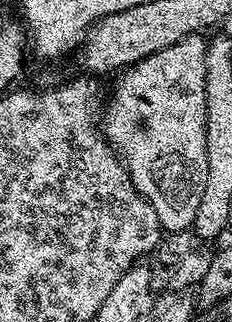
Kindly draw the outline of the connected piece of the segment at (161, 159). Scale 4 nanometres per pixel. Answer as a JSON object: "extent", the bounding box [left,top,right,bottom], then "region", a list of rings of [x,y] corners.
{"extent":[103,34,207,232],"region":[[[192,34],[177,44],[163,49],[154,55],[147,56],[133,66],[127,67],[116,76],[117,84],[113,92],[108,92],[107,106],[103,111],[103,134],[110,147],[121,156],[121,162],[129,169],[129,176],[135,189],[145,199],[149,200],[151,209],[159,217],[162,228],[166,232],[188,231],[195,221],[195,212],[199,209],[199,200],[203,198],[203,185],[207,182],[207,129],[205,128],[205,82],[207,81],[207,65],[205,64],[205,49],[207,43],[200,34]]]}

